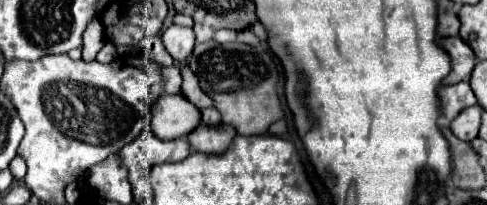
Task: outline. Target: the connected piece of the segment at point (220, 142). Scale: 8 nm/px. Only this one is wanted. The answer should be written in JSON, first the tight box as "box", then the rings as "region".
{"box":[186,124,236,154],"region":[[[200,124],[186,136],[194,152],[204,152],[204,154],[220,154],[224,152],[232,138],[236,136],[236,130],[230,128],[228,124],[216,124],[216,126],[204,126]]]}

